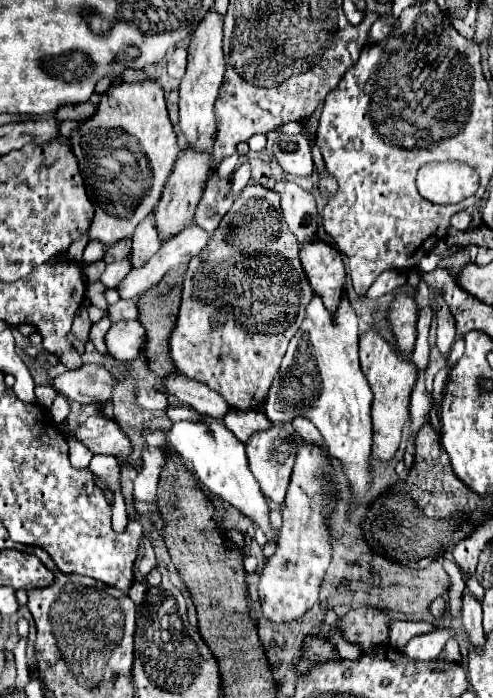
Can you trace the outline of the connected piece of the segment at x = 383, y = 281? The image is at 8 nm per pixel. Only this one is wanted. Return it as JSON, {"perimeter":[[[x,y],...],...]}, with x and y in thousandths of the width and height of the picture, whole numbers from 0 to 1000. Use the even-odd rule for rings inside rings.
{"perimeter":[[[787,387],[775,391],[746,414],[742,424],[767,427],[795,418],[803,411],[817,410],[826,404],[826,394],[822,391],[813,391],[807,387]]]}

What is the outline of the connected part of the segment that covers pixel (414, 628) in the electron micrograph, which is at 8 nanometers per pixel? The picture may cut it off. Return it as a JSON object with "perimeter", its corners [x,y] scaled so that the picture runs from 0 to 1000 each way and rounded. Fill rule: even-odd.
{"perimeter":[[[807,888],[807,891],[791,891],[795,897],[791,897],[791,926],[799,928],[799,931],[807,931],[807,934],[815,934],[815,928],[819,928],[819,923],[836,914],[836,911],[844,911],[844,908],[860,908],[860,905],[868,905],[876,897],[872,894],[860,894],[860,891],[815,891],[815,888]]]}

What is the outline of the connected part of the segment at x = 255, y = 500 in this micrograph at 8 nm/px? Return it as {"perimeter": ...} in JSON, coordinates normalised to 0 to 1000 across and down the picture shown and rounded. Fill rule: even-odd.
{"perimeter":[[[418,596],[410,605],[357,605],[341,616],[296,616],[292,613],[284,622],[300,639],[353,645],[361,653],[381,656],[418,705],[450,713],[471,728],[487,731],[499,742],[507,742],[535,762],[544,777],[556,777],[564,771],[564,762],[548,751],[544,719],[531,711],[523,691],[515,688],[515,682],[503,670],[499,645],[495,645],[491,633],[483,633],[475,628],[475,622],[462,613],[454,613],[454,607],[446,602]]]}

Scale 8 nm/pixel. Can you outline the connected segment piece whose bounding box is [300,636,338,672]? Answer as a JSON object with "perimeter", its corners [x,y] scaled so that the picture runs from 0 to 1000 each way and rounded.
{"perimeter":[[[657,911],[625,914],[617,923],[617,937],[609,948],[609,963],[617,963],[633,948],[661,948],[661,946],[686,946],[673,926],[657,917]]]}

